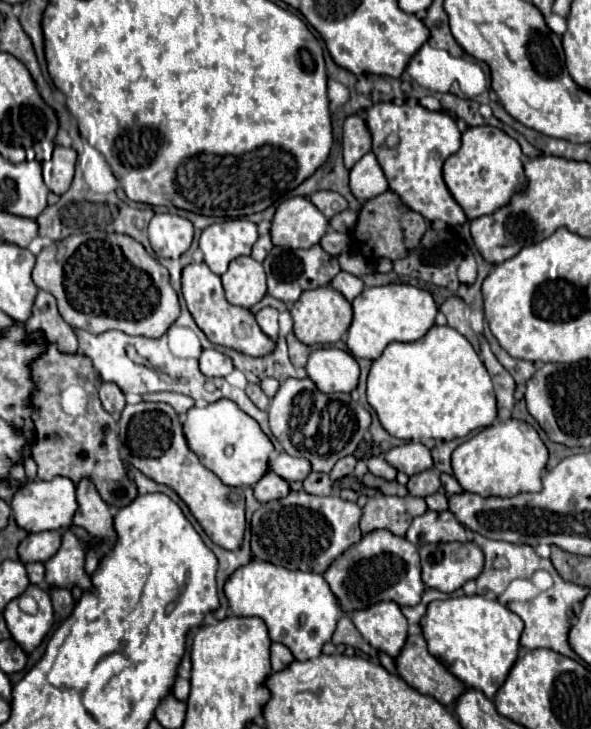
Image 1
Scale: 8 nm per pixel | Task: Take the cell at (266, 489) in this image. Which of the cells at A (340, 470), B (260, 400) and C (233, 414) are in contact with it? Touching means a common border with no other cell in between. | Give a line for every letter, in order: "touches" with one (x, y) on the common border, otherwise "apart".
A: apart
B: apart
C: touches (259, 479)

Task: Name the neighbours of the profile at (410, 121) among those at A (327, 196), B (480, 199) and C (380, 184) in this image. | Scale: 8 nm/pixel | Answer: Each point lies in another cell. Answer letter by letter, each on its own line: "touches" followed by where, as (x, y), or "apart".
A: apart
B: touches (444, 180)
C: touches (381, 168)

